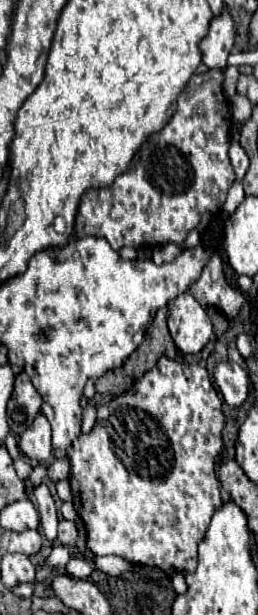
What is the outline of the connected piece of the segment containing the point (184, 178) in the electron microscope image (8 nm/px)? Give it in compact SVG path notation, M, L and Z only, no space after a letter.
M226 67L208 69L202 75L192 75L192 79L178 97L178 109L174 117L164 125L162 131L152 135L142 145L142 149L134 155L128 171L118 175L110 187L90 189L84 195L74 227L78 237L102 235L104 239L108 239L114 251L120 251L124 245L138 249L138 247L160 247L166 243L180 243L192 229L200 225L204 213L216 213L224 205L226 193L236 179L228 159L232 121L228 101L222 89L224 71Z

